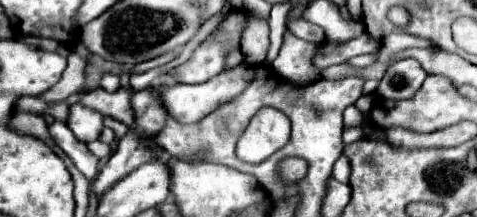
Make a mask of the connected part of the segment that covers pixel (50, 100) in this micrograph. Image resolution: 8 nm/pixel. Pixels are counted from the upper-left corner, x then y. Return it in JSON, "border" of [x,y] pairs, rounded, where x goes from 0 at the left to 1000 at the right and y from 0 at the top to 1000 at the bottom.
{"border":[[[151,230],[143,249],[143,304],[130,332],[130,359],[122,369],[122,387],[113,387],[80,452],[92,461],[96,479],[113,479],[117,461],[138,461],[138,442],[168,424],[176,396],[180,396],[180,276]]]}

